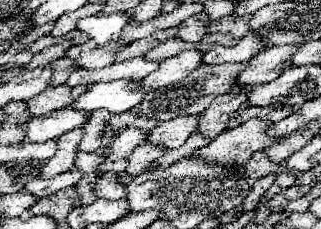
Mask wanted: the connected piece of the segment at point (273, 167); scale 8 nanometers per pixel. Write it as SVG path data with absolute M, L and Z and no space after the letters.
M258 152L254 154L246 164L244 164L244 176L246 178L264 178L268 174L280 174L280 172L286 172L286 168L282 164L276 164L276 162L270 162L266 158L266 154Z

